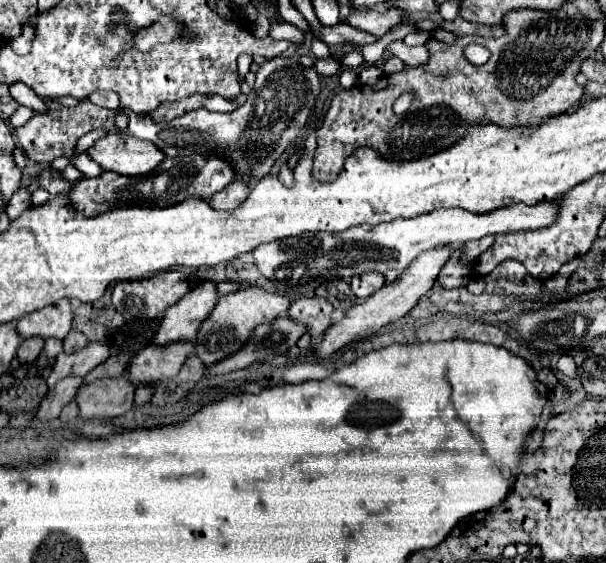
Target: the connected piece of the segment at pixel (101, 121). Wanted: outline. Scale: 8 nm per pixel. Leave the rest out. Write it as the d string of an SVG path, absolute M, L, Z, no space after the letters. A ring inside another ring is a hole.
M48 101L48 113L44 115L34 115L24 127L16 129L16 137L24 149L24 153L32 159L32 161L46 161L52 163L58 157L72 157L76 141L86 135L92 129L104 127L114 131L114 113L112 109L102 109L96 105L88 105L88 101L82 101L78 107L74 109L66 109L62 105L56 105L52 101Z

